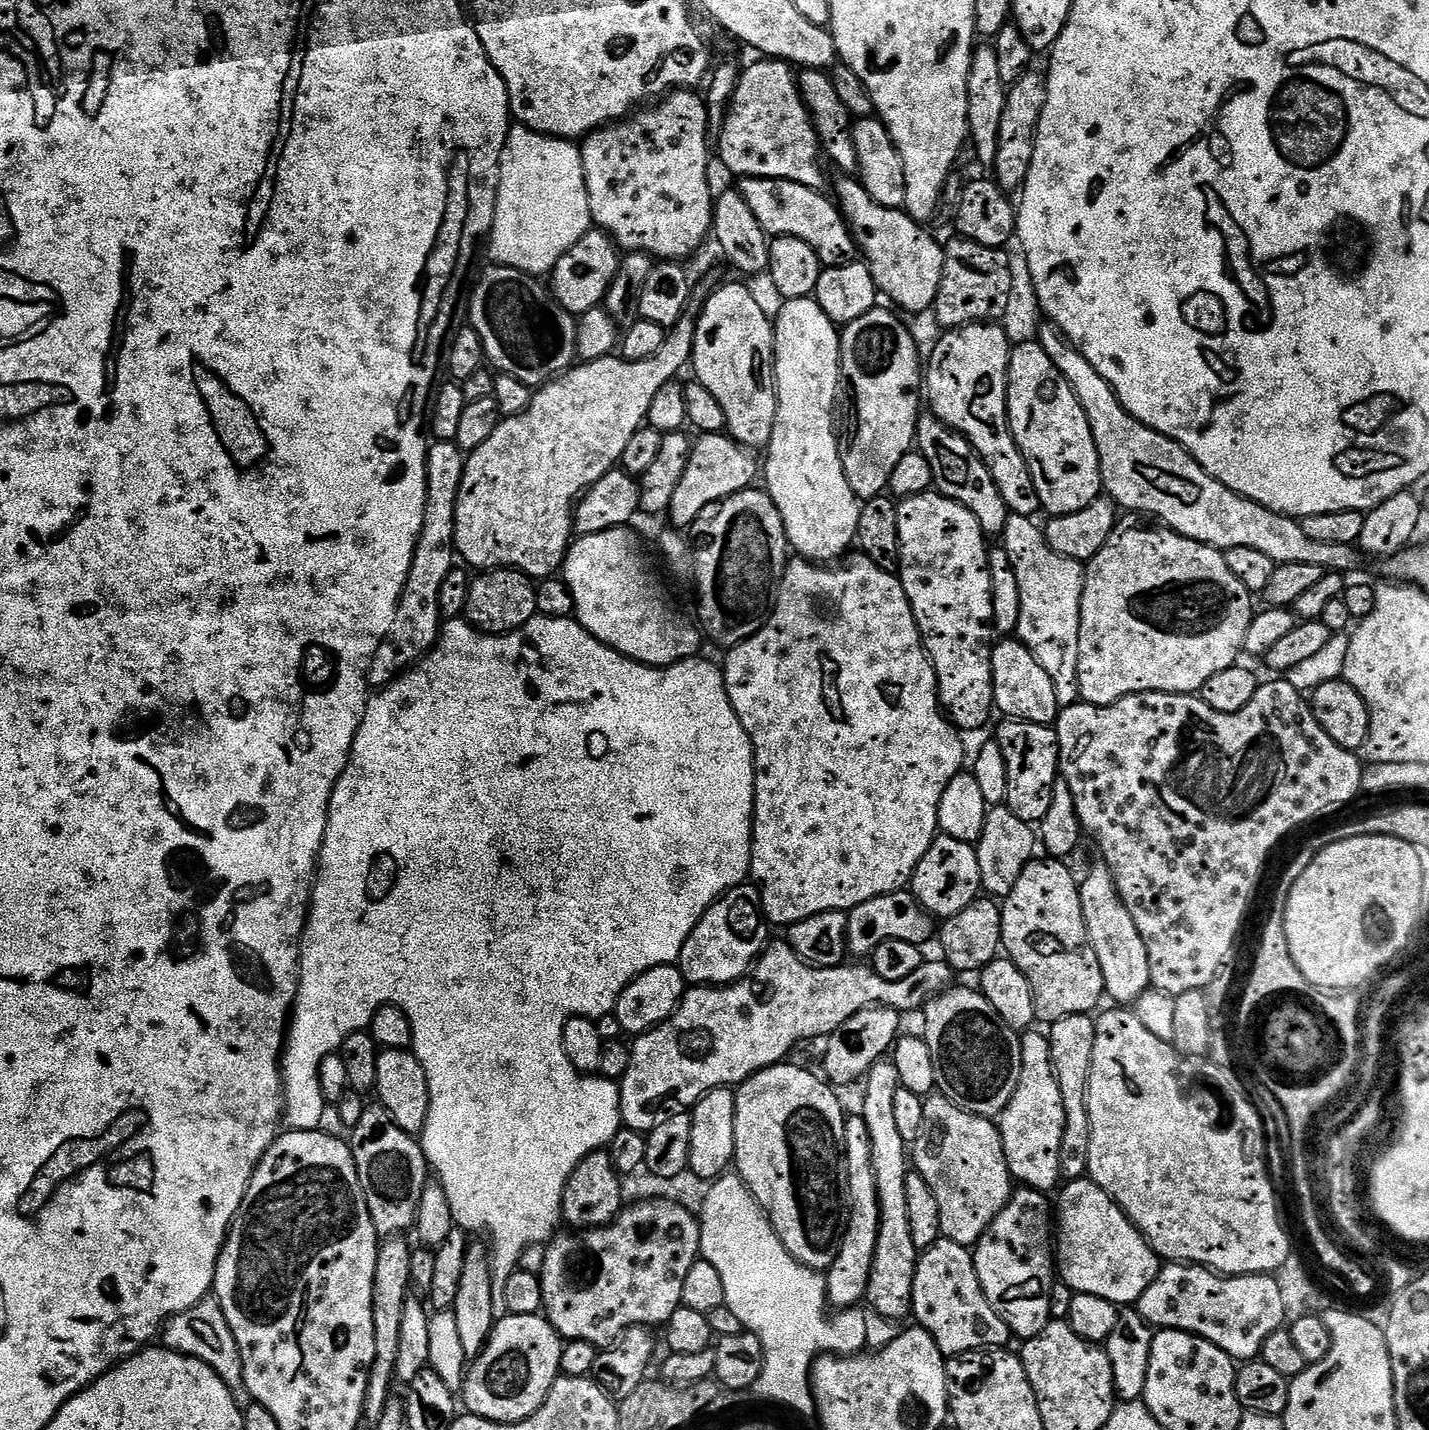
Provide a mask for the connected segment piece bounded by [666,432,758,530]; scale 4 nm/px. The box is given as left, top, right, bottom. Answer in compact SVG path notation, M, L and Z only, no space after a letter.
M724 432L697 435L686 466L686 474L682 474L682 482L678 482L674 498L670 498L667 519L672 519L677 529L691 529L692 523L698 518L698 514L702 514L702 510L706 510L706 506L753 487L758 480L756 456L757 453L753 449L745 448Z

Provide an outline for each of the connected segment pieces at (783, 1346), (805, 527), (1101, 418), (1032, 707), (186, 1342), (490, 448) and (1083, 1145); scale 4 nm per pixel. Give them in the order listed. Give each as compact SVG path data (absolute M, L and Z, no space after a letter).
M725 1174L720 1179L711 1181L709 1188L712 1189L705 1194L704 1205L698 1208L700 1254L710 1262L710 1266L714 1266L714 1270L718 1270L718 1274L722 1274L722 1286L726 1286L724 1302L727 1311L730 1310L745 1331L752 1332L762 1342L764 1360L762 1374L758 1376L757 1382L760 1392L808 1412L810 1396L806 1386L806 1366L810 1358L831 1353L841 1356L859 1355L868 1340L867 1311L858 1306L843 1309L835 1313L834 1321L830 1322L827 1277L815 1268L798 1263L782 1246L767 1214L752 1197L752 1191L739 1175Z
M803 296L797 300L784 300L781 303L780 313L774 316L774 331L776 342L774 345L774 359L776 361L776 421L774 422L774 434L770 438L766 455L768 461L762 464L762 480L765 480L766 491L774 506L778 506L778 514L782 514L784 519L784 529L788 535L788 543L793 553L799 554L805 560L813 562L836 562L840 555L848 547L857 543L857 532L859 530L859 516L861 501L857 500L854 490L850 490L850 482L846 482L846 474L842 466L840 457L840 441L838 432L832 429L832 411L836 408L836 391L839 393L842 388L840 378L840 332L837 325L832 323L830 318L826 318L826 310L818 306L814 298Z
M1051 326L1041 327L1038 342L1046 354L1050 354L1050 362L1058 366L1062 378L1070 382L1086 418L1090 422L1090 430L1094 434L1094 442L1100 459L1100 479L1102 488L1111 499L1115 500L1121 509L1132 514L1149 512L1157 516L1157 521L1163 522L1179 536L1186 536L1212 548L1227 550L1234 546L1254 546L1254 550L1262 550L1262 554L1270 554L1270 558L1277 564L1290 562L1314 562L1324 565L1325 569L1332 568L1339 574L1347 574L1357 567L1357 549L1351 544L1322 544L1308 535L1305 525L1299 519L1283 516L1281 512L1270 510L1266 506L1257 504L1255 500L1247 500L1238 495L1222 482L1218 482L1206 469L1186 451L1177 440L1163 436L1158 430L1138 422L1120 404L1116 391L1086 362L1083 354L1070 341L1060 335L1060 331Z
M1004 638L992 649L992 698L997 713L1013 720L1025 720L1035 724L1055 725L1062 705L1050 682L1050 674L1042 670L1038 658L1020 640Z
M215 1298L199 1300L194 1306L190 1306L190 1310L172 1317L162 1329L162 1344L174 1352L206 1362L206 1366L214 1369L218 1378L226 1382L240 1409L249 1408L254 1403L242 1374L242 1354L238 1350L238 1342L234 1342L234 1334L226 1322L226 1314L222 1314L222 1306Z
M686 314L675 326L667 329L664 345L654 358L646 358L638 362L630 362L613 354L601 360L590 360L577 363L568 369L562 376L557 376L555 380L548 381L543 388L533 391L530 406L521 412L519 416L505 416L500 421L498 430L478 446L478 450L467 453L464 461L464 473L462 482L458 490L458 502L456 503L456 542L455 551L458 553L465 565L469 569L475 570L495 570L498 568L515 568L517 572L524 573L529 578L552 578L564 567L564 558L568 555L569 547L574 539L574 529L572 527L572 513L576 507L577 500L584 495L588 489L592 488L598 478L602 478L607 472L613 471L619 465L622 458L622 450L626 450L626 442L630 442L631 436L640 428L645 427L650 402L654 402L654 397L658 395L658 390L666 386L666 382L677 379L683 368L689 367L692 351L694 350L694 338L696 337L697 317Z
M1074 1014L1050 1025L1047 1033L1050 1042L1052 1065L1062 1086L1062 1098L1066 1106L1066 1130L1062 1138L1062 1162L1060 1171L1069 1181L1079 1180L1088 1171L1090 1150L1090 1118L1088 1117L1088 1083L1090 1062L1094 1058L1094 1034L1096 1022L1091 1015Z

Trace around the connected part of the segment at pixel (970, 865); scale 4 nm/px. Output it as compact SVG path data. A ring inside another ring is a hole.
M937 835L930 850L926 850L912 872L910 891L932 917L941 921L966 910L966 906L970 906L970 902L974 902L982 892L982 870L978 870L975 847L958 838Z

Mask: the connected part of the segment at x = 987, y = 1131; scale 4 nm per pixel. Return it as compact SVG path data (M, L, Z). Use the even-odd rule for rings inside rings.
M933 1094L924 1101L922 1134L910 1148L910 1160L914 1171L926 1178L926 1186L934 1190L938 1202L941 1237L958 1242L963 1248L971 1249L980 1243L988 1228L1012 1197L1014 1181L1006 1166L1006 1154L1002 1146L1000 1129L989 1117L970 1114L943 1094Z

